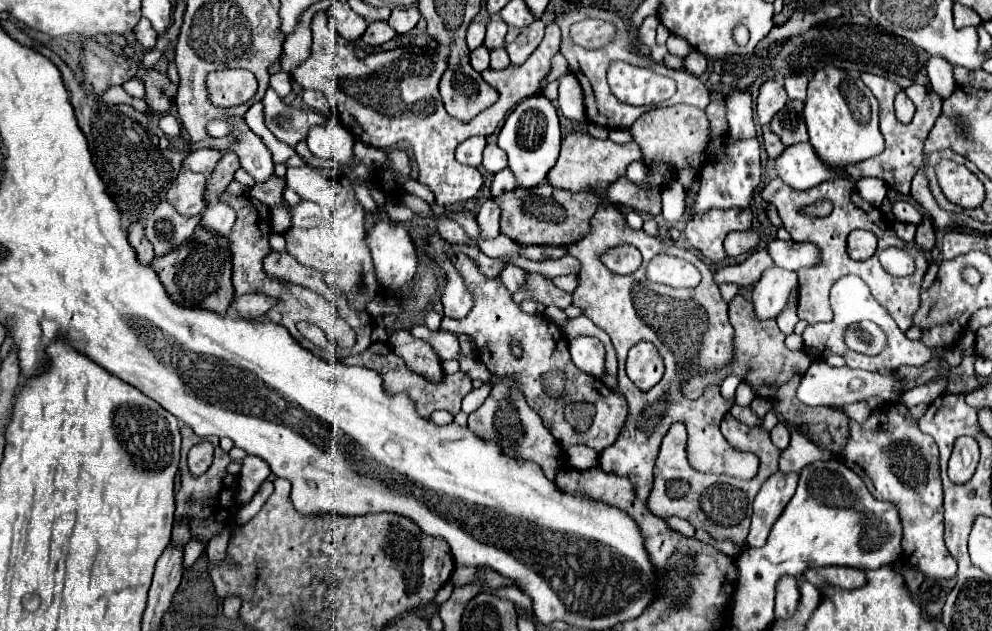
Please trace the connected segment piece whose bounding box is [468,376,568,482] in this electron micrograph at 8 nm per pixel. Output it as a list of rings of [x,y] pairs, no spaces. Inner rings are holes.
[[[500,378],[490,396],[486,398],[486,402],[474,410],[470,416],[468,416],[468,428],[478,436],[478,438],[486,438],[488,442],[496,442],[498,446],[502,446],[502,452],[508,454],[508,456],[514,456],[514,458],[524,458],[524,460],[530,460],[530,462],[536,462],[540,464],[540,468],[544,470],[544,474],[554,482],[556,480],[556,474],[562,470],[562,468],[568,468],[562,454],[554,454],[556,450],[556,440],[554,436],[550,434],[550,430],[542,424],[540,416],[528,406],[522,390],[518,388],[516,380],[514,378]]]

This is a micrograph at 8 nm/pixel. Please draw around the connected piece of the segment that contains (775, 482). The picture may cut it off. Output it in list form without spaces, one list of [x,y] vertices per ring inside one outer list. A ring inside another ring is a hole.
[[[772,474],[760,494],[754,500],[754,514],[752,514],[752,528],[748,534],[748,546],[764,546],[768,532],[776,518],[782,514],[790,498],[794,496],[798,482],[798,474]]]

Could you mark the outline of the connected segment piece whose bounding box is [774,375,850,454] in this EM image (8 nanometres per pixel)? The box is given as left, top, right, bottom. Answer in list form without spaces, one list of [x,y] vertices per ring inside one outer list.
[[[795,375],[792,378],[792,382],[784,384],[784,386],[778,390],[778,396],[776,396],[774,406],[784,414],[784,418],[786,418],[792,426],[796,426],[796,428],[804,428],[806,436],[808,436],[814,444],[818,444],[818,446],[822,446],[822,444],[820,444],[820,440],[818,440],[818,436],[820,436],[822,432],[826,432],[826,430],[828,430],[828,434],[830,434],[828,450],[830,450],[832,454],[840,454],[840,450],[844,450],[844,442],[848,440],[848,426],[850,426],[850,418],[848,418],[844,412],[836,410],[836,408],[828,408],[828,406],[816,406],[816,408],[814,408],[814,406],[804,406],[804,404],[796,398],[796,389],[799,386],[800,379],[800,376]]]

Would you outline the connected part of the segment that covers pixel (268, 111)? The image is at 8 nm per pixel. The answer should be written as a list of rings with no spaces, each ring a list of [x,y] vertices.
[[[272,88],[266,90],[262,104],[264,104],[264,118],[266,118],[268,130],[272,130],[272,134],[278,140],[286,142],[290,147],[294,147],[296,142],[306,138],[310,126],[320,126],[328,122],[328,118],[320,112],[314,112],[314,110],[306,112],[306,110],[282,104],[278,94]]]

